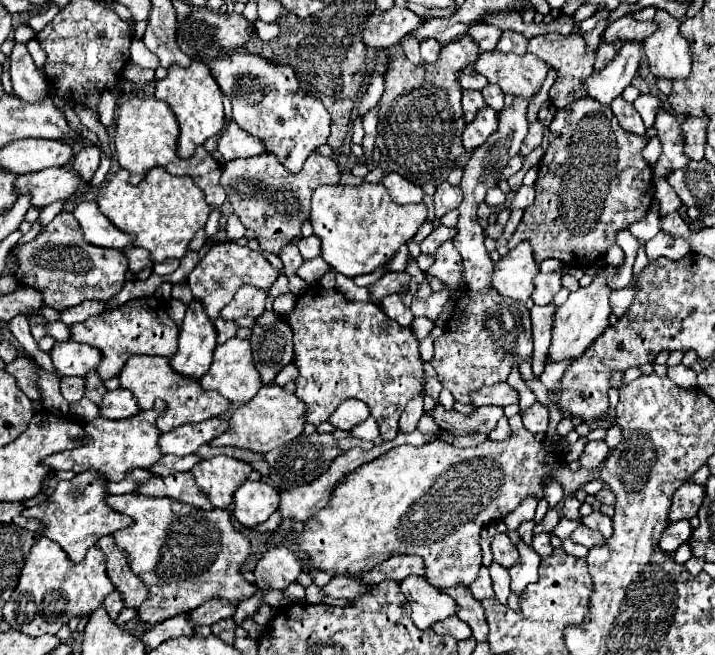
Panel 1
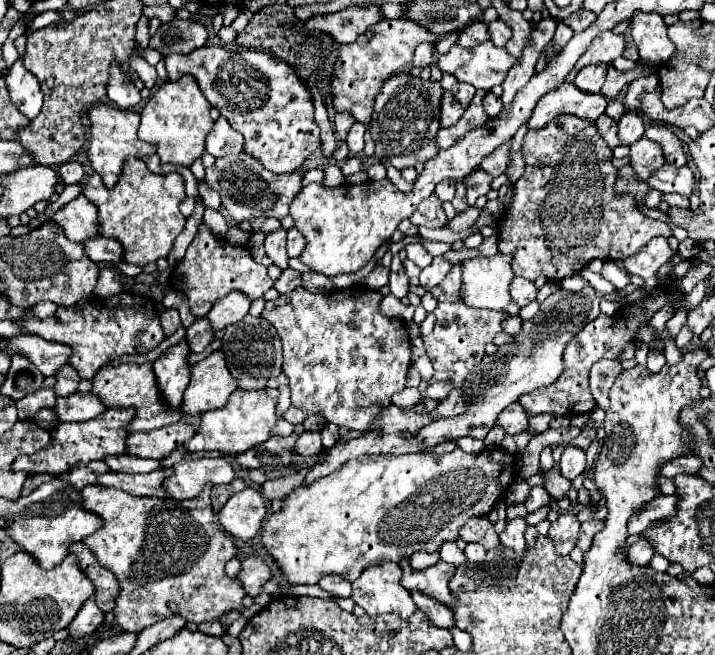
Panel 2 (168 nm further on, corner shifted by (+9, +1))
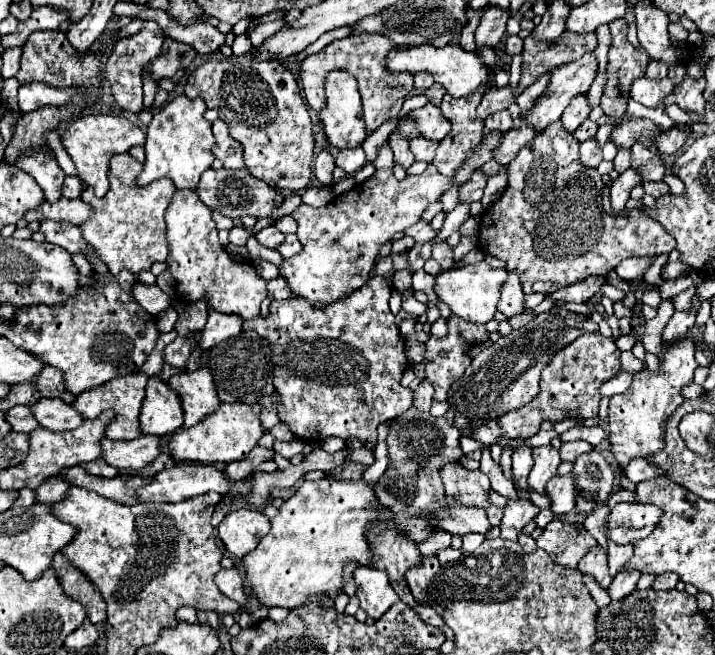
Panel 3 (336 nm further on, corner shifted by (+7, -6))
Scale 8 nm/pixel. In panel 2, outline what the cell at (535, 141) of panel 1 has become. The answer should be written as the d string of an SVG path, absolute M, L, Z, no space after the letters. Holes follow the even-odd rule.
M510 142L502 144L498 150L494 150L494 154L486 156L482 160L482 164L480 164L480 170L488 172L488 174L492 174L496 178L496 176L504 174L506 164L508 164L508 158L510 158Z

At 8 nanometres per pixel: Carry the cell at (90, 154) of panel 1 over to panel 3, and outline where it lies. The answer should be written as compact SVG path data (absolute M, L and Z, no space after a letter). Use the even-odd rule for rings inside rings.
M66 177L64 179L64 187L62 187L62 195L68 199L78 199L82 193L82 185L78 177Z

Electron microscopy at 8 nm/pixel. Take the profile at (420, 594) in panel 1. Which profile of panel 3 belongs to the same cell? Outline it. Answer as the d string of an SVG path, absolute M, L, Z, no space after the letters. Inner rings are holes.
M376 567L356 569L354 583L356 583L356 595L360 599L360 607L372 619L380 619L396 601L400 601L390 585L388 573Z

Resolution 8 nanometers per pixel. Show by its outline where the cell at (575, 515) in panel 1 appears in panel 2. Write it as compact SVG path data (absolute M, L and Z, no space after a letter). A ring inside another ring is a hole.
M552 468L552 470L546 470L546 472L540 472L542 478L544 478L544 490L554 498L554 500L560 500L566 496L568 488L570 488L570 482L566 478L560 476L558 468Z

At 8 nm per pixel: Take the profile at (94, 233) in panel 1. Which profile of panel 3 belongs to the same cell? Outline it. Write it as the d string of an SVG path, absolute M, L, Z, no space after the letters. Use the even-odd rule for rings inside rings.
M62 197L56 203L48 203L44 201L44 205L40 205L34 211L28 211L24 215L26 221L36 221L36 211L40 211L42 219L52 219L52 221L66 221L72 225L82 225L84 221L88 221L90 217L94 217L94 209L90 205L86 205L82 199L66 199Z

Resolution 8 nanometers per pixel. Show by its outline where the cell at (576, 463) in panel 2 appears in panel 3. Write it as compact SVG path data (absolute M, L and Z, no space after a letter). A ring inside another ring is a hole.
M572 473L556 475L548 481L548 497L552 499L552 511L556 515L566 515L574 509L576 489L576 477Z

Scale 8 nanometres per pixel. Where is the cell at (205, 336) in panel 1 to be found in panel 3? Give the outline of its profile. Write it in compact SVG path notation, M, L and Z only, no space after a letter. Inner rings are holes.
M158 375L150 377L142 405L140 427L148 435L172 435L182 427L184 409L180 395Z

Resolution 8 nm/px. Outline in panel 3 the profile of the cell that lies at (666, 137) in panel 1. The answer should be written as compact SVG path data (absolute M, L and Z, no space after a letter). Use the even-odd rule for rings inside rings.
M626 169L624 173L620 173L614 183L612 183L612 191L610 191L610 199L612 199L612 209L620 211L626 207L626 201L630 199L630 191L642 183L640 177L640 169Z

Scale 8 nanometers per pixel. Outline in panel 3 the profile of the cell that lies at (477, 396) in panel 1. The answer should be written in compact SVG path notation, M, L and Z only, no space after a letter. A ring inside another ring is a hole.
M408 409L406 413L402 413L400 417L396 417L390 435L388 435L388 451L390 451L390 465L386 469L386 473L380 477L380 485L376 487L376 495L380 497L380 501L384 501L384 505L388 505L390 509L408 513L408 515L426 514L431 517L434 524L452 535L468 535L468 533L482 533L486 535L490 531L490 521L486 517L486 513L478 507L466 507L460 505L458 501L454 501L452 497L446 497L445 493L440 493L442 489L442 481L440 481L440 467L444 467L448 461L458 461L464 453L458 445L458 433L454 431L454 411L450 409L446 415L442 417L432 417L430 413L420 413L418 409Z

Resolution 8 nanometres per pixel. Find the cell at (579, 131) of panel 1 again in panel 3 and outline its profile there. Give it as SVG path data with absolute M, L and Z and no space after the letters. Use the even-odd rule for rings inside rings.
M562 121L548 125L540 135L526 145L518 157L508 165L508 187L502 197L490 205L480 221L480 249L486 255L498 257L506 263L508 271L520 277L524 293L552 293L564 287L570 287L588 275L606 275L616 269L622 259L642 257L642 255L662 255L670 253L676 241L670 233L640 209L632 209L628 217L614 219L602 209L602 177L598 169L584 167L578 153L580 141L562 127Z

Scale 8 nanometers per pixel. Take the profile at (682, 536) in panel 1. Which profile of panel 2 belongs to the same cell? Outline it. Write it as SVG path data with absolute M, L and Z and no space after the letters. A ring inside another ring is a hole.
M642 538L626 550L626 560L634 566L646 566L652 556L654 556L654 550L650 550L650 544Z

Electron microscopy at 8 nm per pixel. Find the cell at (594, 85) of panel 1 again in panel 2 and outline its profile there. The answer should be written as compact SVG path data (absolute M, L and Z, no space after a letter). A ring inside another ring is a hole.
M564 82L556 90L540 98L528 120L528 130L540 130L558 114L574 114L582 120L594 122L606 110L606 104L608 102L602 94L580 92L574 84Z

